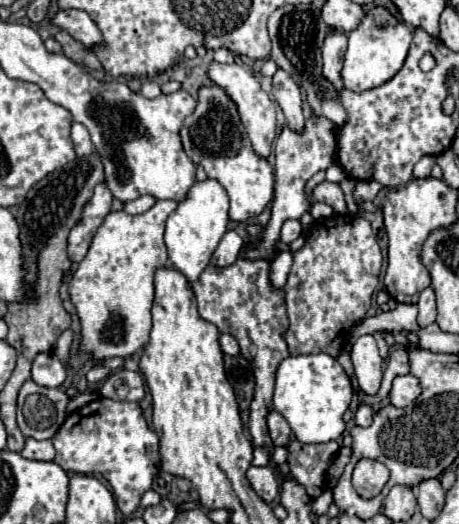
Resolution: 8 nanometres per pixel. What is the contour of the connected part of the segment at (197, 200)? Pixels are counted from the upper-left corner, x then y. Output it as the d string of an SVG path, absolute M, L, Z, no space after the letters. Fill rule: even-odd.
M217 179L195 181L187 191L187 197L169 215L165 229L165 245L169 251L171 265L179 269L189 281L195 281L203 269L209 265L213 251L217 249L221 237L229 223L229 197Z

